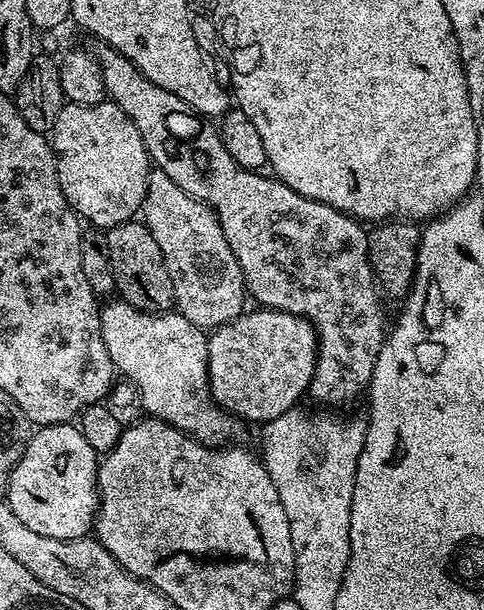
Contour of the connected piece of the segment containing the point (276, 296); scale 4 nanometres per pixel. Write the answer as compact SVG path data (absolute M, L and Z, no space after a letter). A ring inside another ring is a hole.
M102 46L99 49L96 59L102 71L107 97L120 106L136 130L140 130L140 138L157 171L168 174L168 178L172 178L172 182L176 182L184 194L214 209L224 238L232 254L236 254L247 293L253 299L255 296L261 307L303 316L317 330L318 361L308 389L309 399L319 400L322 404L346 404L356 399L361 392L363 395L369 389L376 358L388 335L386 312L382 309L384 300L374 279L374 267L368 258L367 229L354 217L346 216L332 206L304 198L277 178L239 168L232 154L228 154L219 129L210 125L213 123L187 110L185 102L176 98L176 94L160 90L156 82L148 82L140 69L115 48ZM313 248L318 248L318 260L306 260Z

